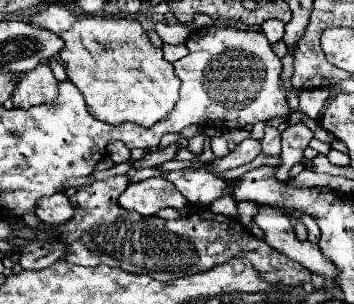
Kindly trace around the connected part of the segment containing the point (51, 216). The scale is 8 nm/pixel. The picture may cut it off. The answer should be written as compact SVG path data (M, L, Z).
M61 191L61 193L57 193L57 195L51 195L51 197L41 199L41 203L37 203L35 215L37 215L43 223L57 227L57 225L65 225L67 221L73 219L75 207L71 205L69 197Z

